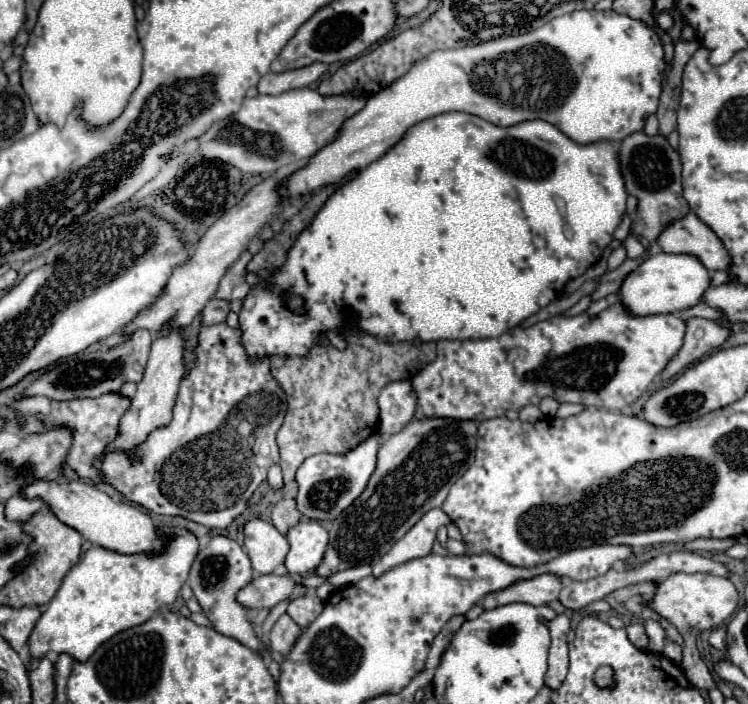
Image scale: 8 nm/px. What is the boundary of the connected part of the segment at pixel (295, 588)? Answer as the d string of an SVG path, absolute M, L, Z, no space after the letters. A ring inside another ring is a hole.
M260 575L238 593L238 601L248 609L272 609L280 601L296 599L308 593L308 587L296 583L292 577Z

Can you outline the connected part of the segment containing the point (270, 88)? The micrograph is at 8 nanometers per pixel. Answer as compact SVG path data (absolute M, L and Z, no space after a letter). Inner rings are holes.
M312 63L308 67L294 69L294 71L268 73L260 79L258 91L266 93L266 95L280 95L280 93L290 91L290 89L308 87L308 85L316 83L322 77L322 73L326 73L328 69L330 69L328 63Z

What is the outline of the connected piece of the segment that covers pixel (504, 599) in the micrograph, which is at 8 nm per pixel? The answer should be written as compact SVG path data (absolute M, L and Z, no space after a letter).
M544 573L544 575L538 575L538 577L528 579L528 581L518 581L502 591L488 593L482 607L494 609L494 607L508 605L508 603L530 603L534 607L548 605L550 601L558 599L560 589L562 589L560 579Z

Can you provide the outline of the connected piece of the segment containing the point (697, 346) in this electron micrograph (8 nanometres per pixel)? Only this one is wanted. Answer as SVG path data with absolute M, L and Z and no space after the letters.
M690 317L686 321L686 327L688 329L686 329L686 337L684 337L682 349L670 361L670 365L664 369L664 377L666 379L672 379L676 373L686 369L690 363L696 363L706 353L718 349L732 333L728 327L720 325L718 321L702 319L702 317Z

